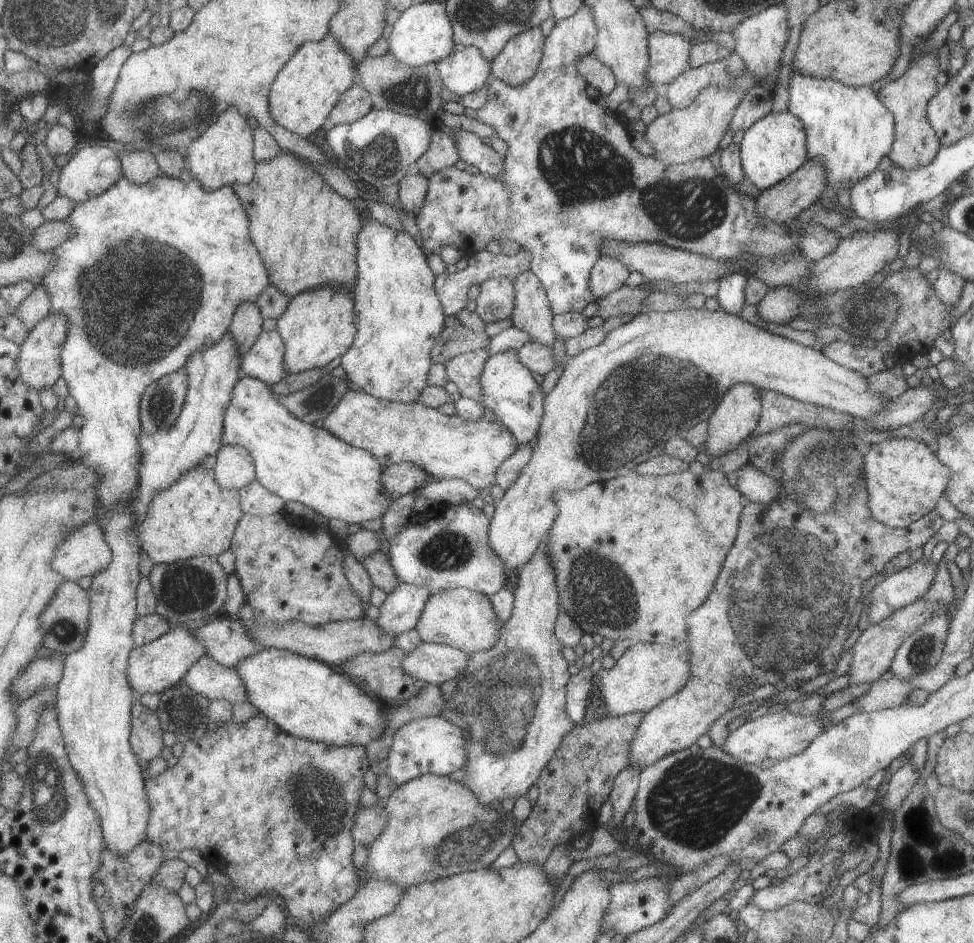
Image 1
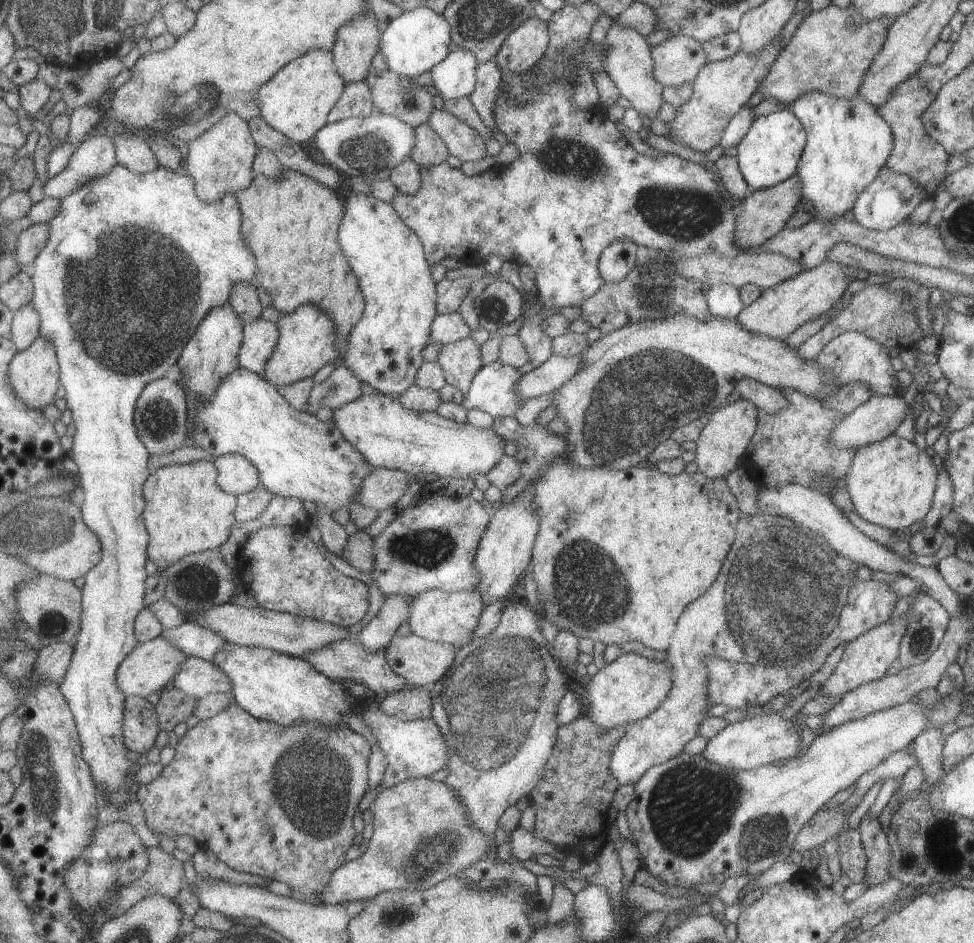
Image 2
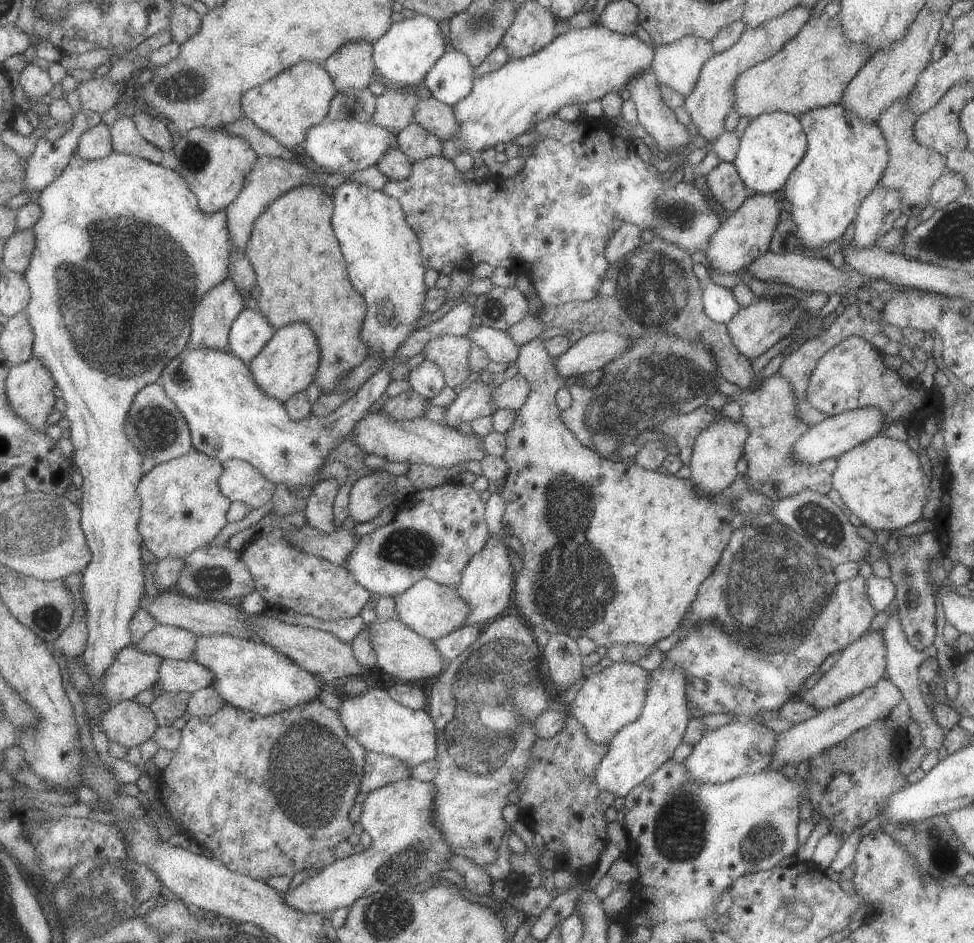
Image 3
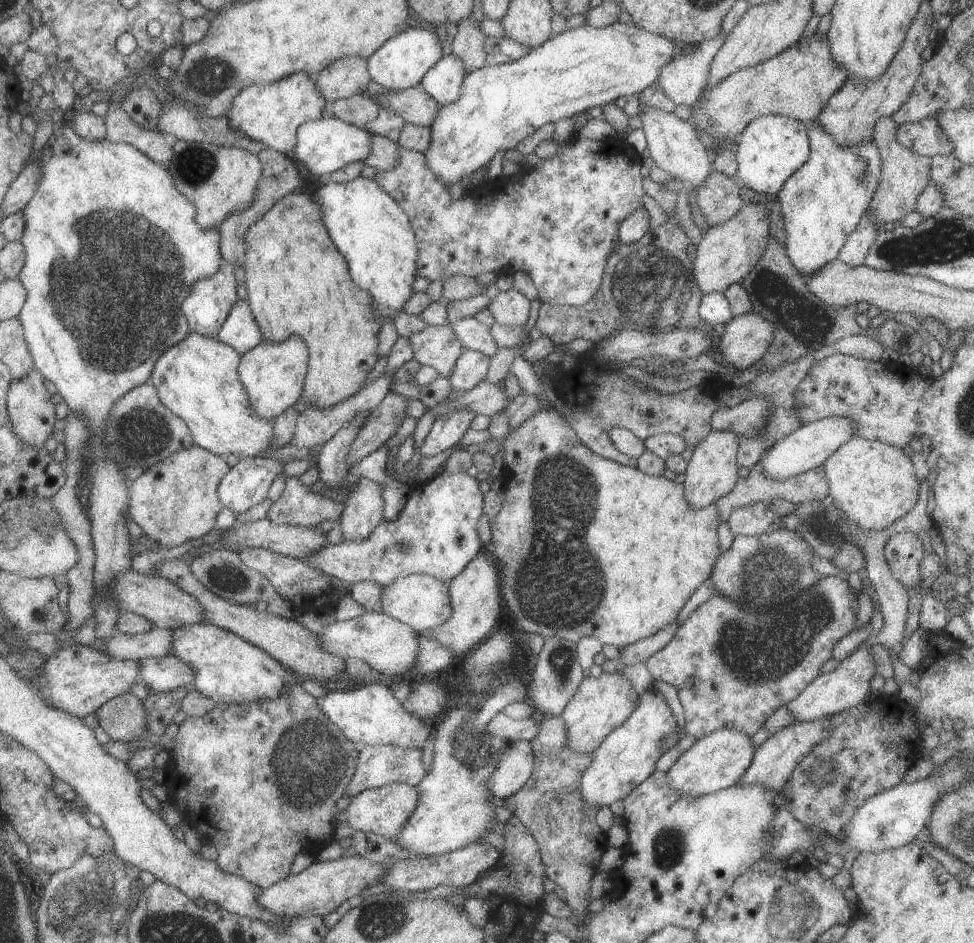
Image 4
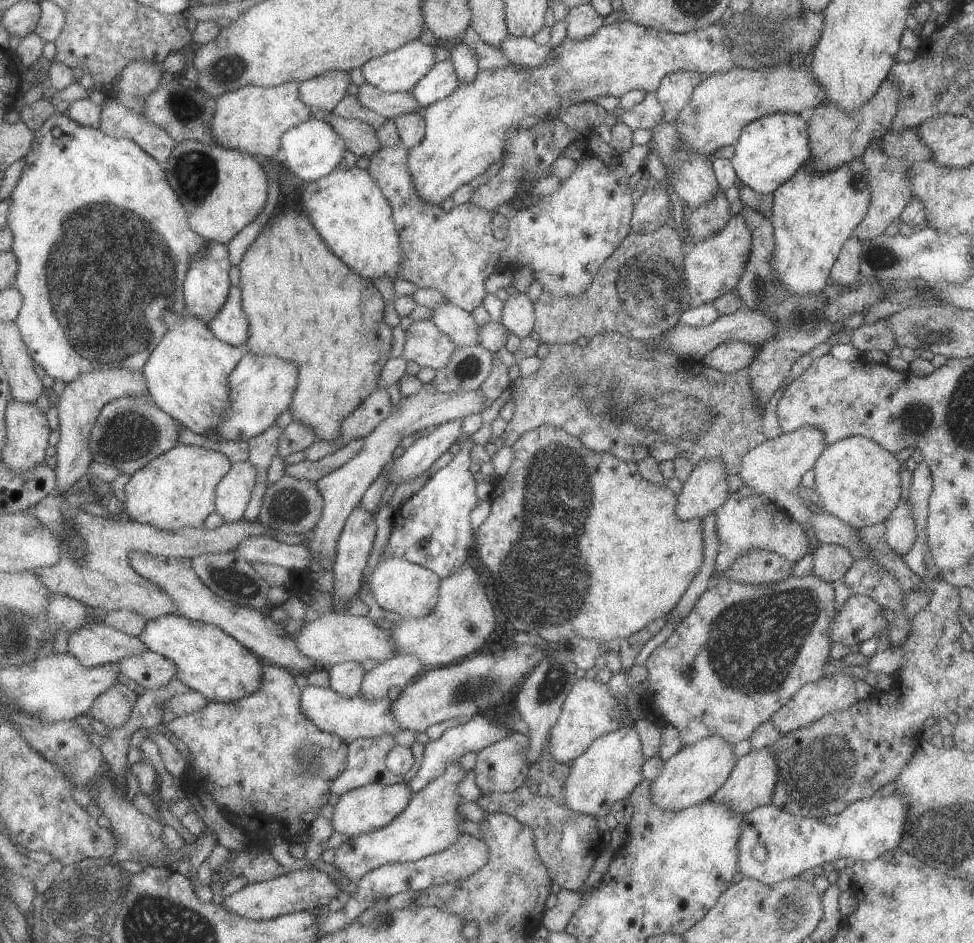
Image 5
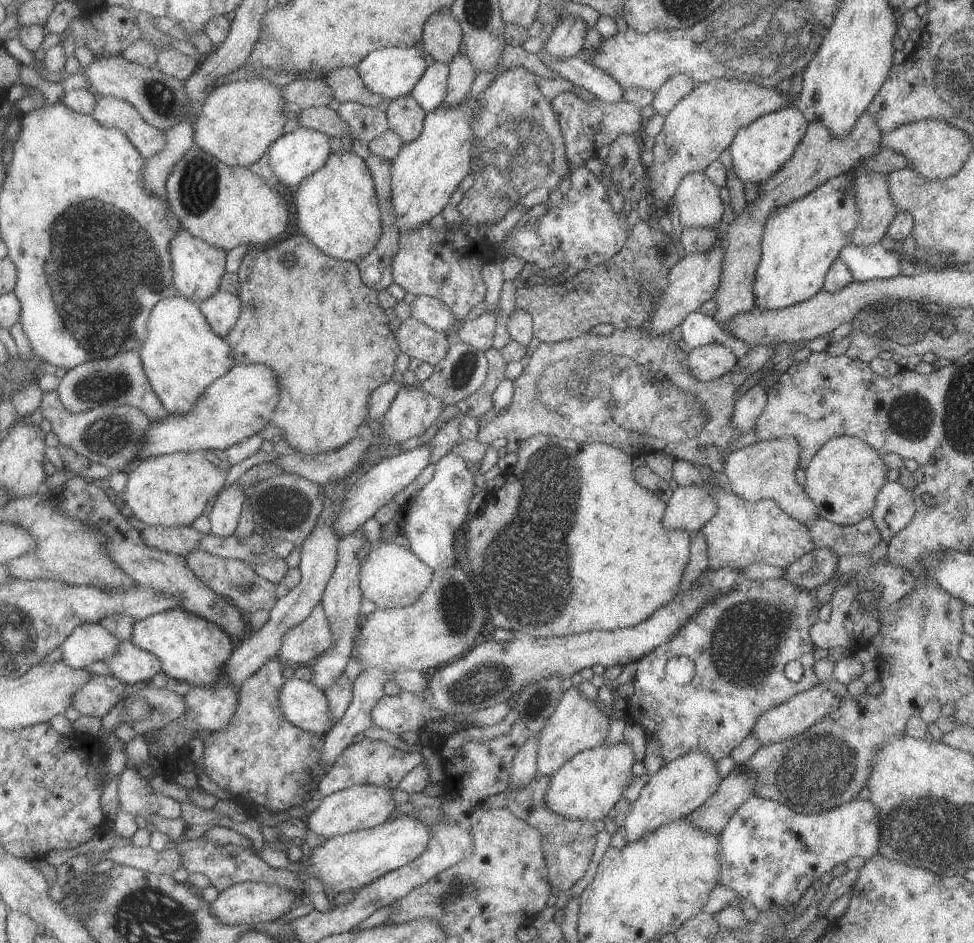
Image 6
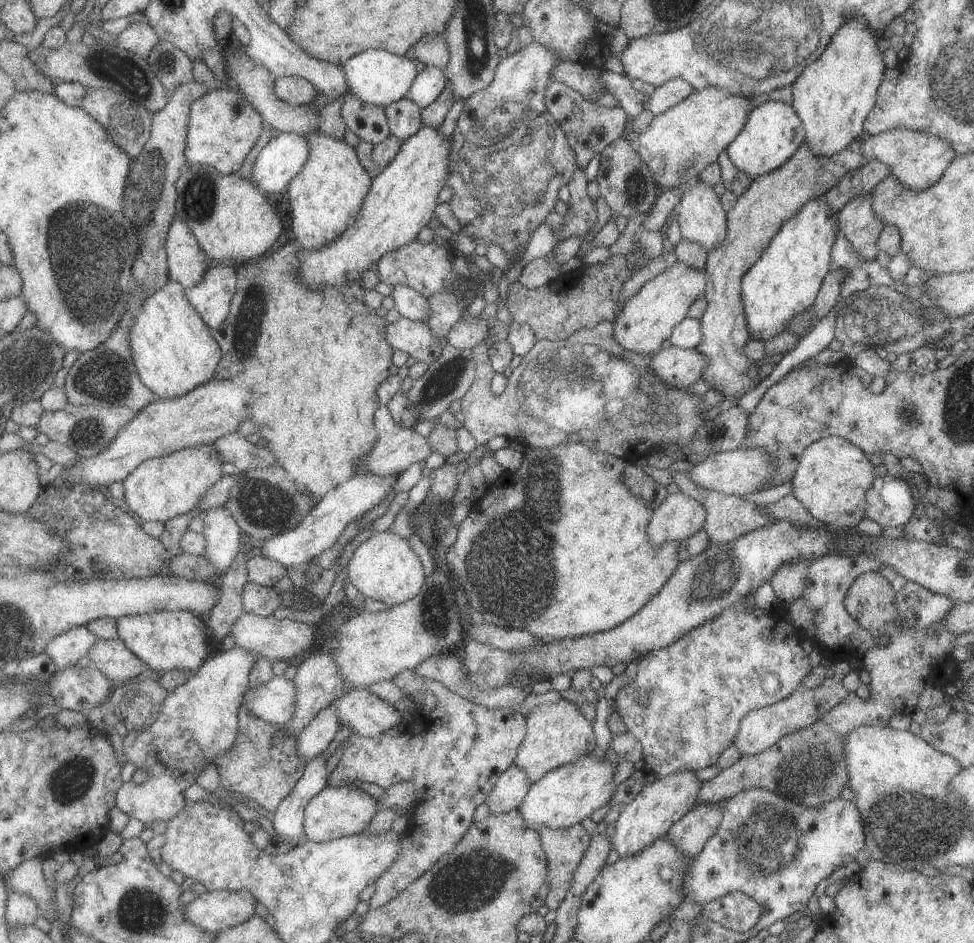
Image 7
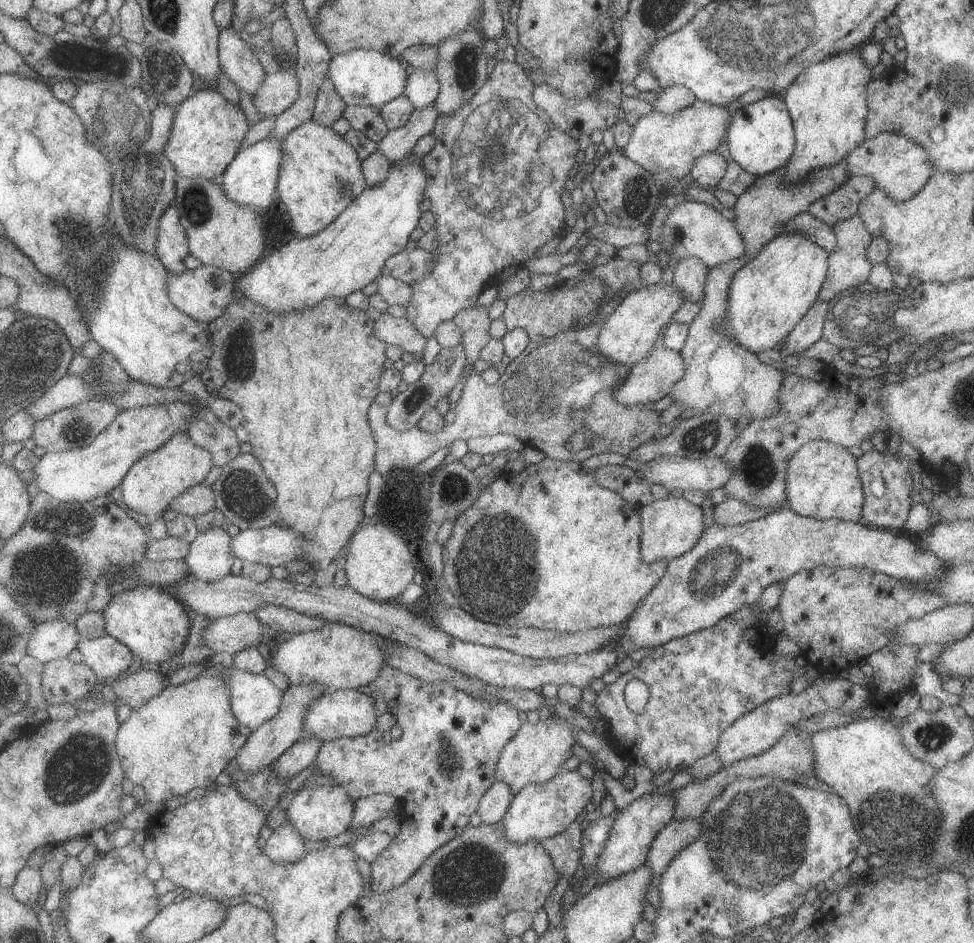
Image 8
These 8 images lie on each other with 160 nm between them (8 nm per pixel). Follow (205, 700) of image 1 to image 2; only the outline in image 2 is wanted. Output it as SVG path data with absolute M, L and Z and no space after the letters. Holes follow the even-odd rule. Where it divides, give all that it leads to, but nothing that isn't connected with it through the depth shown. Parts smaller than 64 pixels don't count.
M175 687L172 690L164 690L160 702L155 706L159 717L159 728L168 733L174 731L174 728L182 722L194 721L196 700L195 697L184 694Z

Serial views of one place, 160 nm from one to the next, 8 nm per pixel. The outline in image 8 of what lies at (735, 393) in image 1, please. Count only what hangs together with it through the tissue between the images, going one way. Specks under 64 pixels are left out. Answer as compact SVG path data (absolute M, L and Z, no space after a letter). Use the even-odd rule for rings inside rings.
M671 494L664 499L655 499L652 504L639 510L641 520L641 555L645 563L653 563L660 559L672 560L692 550L702 536L704 522L702 507L692 504L683 496Z

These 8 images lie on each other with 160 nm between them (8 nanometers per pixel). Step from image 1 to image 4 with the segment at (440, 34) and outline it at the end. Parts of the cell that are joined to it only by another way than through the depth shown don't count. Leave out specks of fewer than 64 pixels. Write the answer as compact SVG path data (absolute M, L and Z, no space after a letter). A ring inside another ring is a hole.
M408 27L404 32L399 32L384 41L372 56L367 58L367 67L371 80L389 88L390 90L403 91L412 87L420 87L421 80L447 51L442 44L440 35L426 28Z

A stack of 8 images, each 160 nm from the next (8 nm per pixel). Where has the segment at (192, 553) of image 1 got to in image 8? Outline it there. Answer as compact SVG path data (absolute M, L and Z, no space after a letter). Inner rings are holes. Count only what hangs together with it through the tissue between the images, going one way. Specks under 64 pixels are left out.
M176 433L163 447L143 456L127 472L121 483L121 503L126 504L130 510L139 512L145 519L150 514L162 514L177 496L204 482L214 466L213 456L207 450L199 447L186 433Z

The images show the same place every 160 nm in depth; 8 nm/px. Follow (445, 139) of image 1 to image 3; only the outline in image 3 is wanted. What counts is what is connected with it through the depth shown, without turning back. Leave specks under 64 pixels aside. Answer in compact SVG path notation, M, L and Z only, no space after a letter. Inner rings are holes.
M414 121L398 134L396 144L413 161L442 157L442 141Z

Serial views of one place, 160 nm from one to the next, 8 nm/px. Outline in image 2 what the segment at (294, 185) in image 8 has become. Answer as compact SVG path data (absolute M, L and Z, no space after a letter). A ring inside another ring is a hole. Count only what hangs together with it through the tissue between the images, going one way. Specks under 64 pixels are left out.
M351 190L351 193L347 194L346 202L344 202L344 214L342 214L339 230L340 232L338 232L338 236L340 236L340 248L344 250L344 256L348 256L351 271L356 277L356 280L358 280L358 286L360 286L366 304L362 318L354 324L354 328L352 328L350 334L348 334L348 352L346 355L342 356L344 364L346 364L348 370L350 370L352 374L356 374L356 377L362 380L362 383L370 384L372 388L379 390L379 393L382 395L394 395L395 397L400 397L404 392L407 392L410 389L410 386L413 386L416 383L418 368L425 362L422 358L422 350L429 344L428 336L430 336L430 326L432 326L432 322L434 322L434 318L437 316L436 284L434 284L430 272L431 266L425 258L425 251L420 238L418 238L418 236L404 224L402 218L396 213L396 210L394 210L392 205L388 204L388 202L378 200L378 198L374 198L372 194L356 194L354 190Z

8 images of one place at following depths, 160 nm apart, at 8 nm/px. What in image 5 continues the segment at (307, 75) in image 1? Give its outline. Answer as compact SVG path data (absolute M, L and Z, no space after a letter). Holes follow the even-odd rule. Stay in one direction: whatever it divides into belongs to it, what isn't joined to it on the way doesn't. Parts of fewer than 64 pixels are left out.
M294 81L277 87L248 85L219 96L211 124L213 137L223 147L240 149L256 158L258 155L269 159L281 156L283 134L307 121L314 111L300 100L299 84Z

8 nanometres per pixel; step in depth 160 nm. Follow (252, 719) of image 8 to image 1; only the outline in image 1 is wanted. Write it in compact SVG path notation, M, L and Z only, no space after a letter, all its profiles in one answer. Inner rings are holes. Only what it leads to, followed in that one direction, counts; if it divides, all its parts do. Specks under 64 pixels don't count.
M436 715L418 717L408 721L404 726L396 730L393 736L393 747L387 761L389 767L386 769L386 774L390 775L391 779L398 785L425 774L448 776L452 772L456 772L456 770L464 770L467 764L467 742L463 730L447 718L437 717Z

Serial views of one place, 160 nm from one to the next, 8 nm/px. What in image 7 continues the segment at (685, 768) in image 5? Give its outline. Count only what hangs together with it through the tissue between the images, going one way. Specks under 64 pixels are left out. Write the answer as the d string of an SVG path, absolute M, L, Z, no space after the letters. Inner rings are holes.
M688 769L679 770L670 776L658 777L658 780L646 784L640 794L621 810L615 822L614 837L611 839L613 848L621 857L635 855L653 840L666 837L673 824L698 806L702 785L703 782L698 779L696 771Z

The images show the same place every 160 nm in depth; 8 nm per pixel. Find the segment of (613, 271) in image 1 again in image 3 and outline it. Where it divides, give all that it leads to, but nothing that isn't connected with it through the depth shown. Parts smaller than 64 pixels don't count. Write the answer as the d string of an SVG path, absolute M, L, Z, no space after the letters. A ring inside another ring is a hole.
M622 222L605 248L605 256L610 265L620 262L642 244L642 228L632 222Z

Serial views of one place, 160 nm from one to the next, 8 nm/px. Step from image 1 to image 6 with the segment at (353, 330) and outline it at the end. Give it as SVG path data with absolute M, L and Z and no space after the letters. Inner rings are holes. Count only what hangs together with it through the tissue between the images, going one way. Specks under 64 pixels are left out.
M262 363L235 364L224 376L217 378L199 398L189 413L170 415L163 421L152 421L145 437L145 446L141 458L165 455L173 452L194 452L199 450L225 451L232 445L244 442L258 434L266 425L272 424L272 415L279 403L281 386L274 370Z

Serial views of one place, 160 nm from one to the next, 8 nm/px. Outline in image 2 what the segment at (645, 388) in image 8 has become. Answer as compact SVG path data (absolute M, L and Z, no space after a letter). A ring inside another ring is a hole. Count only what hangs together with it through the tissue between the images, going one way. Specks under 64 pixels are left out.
M824 260L812 270L806 269L806 272L800 272L786 282L764 289L753 304L742 308L736 320L750 332L784 341L808 321L826 315L839 302L848 286L861 276L862 273L855 268Z

